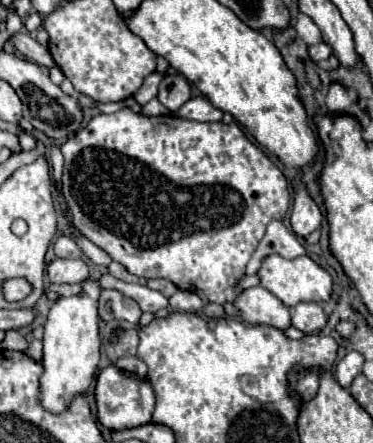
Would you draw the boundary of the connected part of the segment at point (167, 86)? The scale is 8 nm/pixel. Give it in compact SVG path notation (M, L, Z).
M171 73L171 75L165 75L163 81L159 83L157 99L169 111L177 111L189 97L191 97L191 87L189 87L189 81L183 75Z

